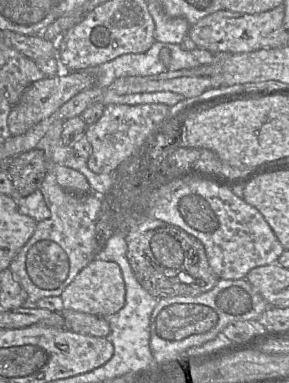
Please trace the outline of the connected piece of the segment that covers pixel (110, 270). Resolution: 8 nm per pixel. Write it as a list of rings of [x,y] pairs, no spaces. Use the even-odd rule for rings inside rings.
[[[94,259],[83,268],[61,294],[65,310],[108,318],[126,303],[126,286],[120,266],[112,261]]]

